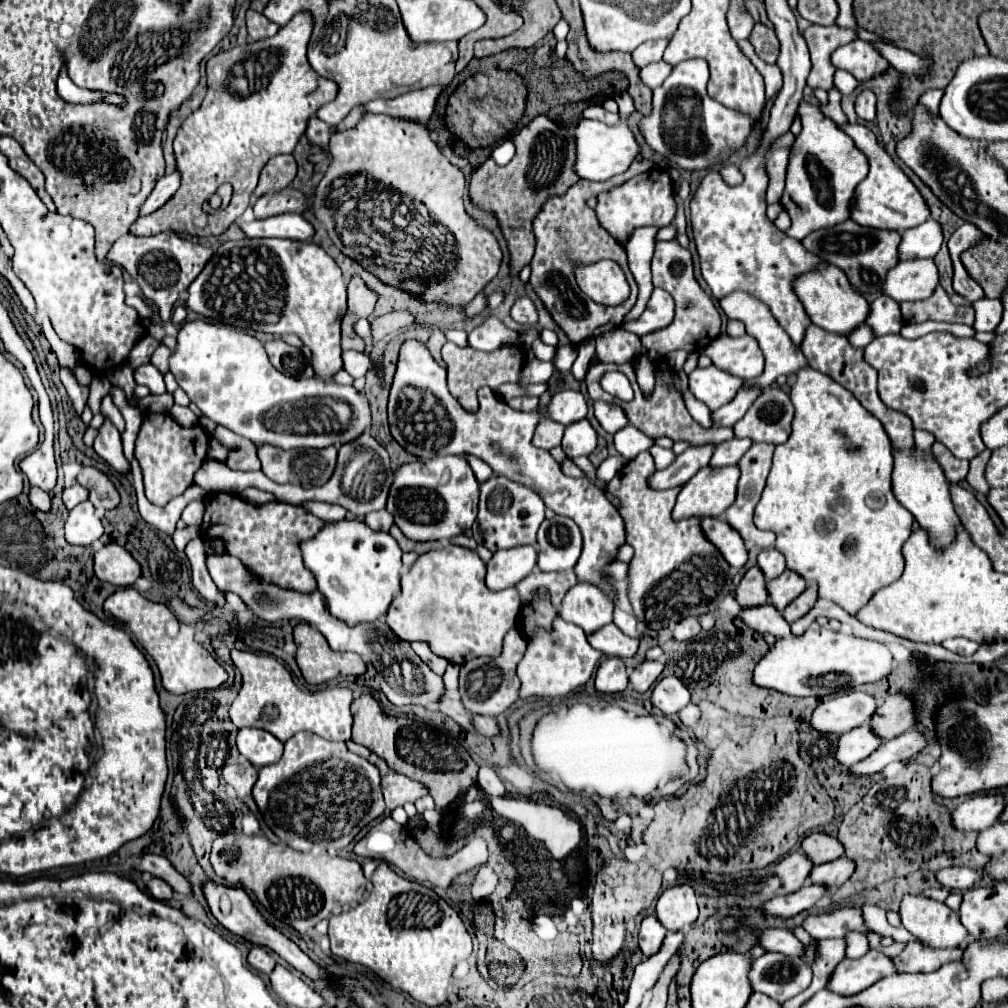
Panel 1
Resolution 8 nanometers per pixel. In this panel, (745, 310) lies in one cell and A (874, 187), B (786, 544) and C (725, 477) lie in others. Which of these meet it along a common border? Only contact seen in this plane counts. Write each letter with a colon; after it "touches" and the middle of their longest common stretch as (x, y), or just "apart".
A: apart
B: touches (799, 370)
C: apart

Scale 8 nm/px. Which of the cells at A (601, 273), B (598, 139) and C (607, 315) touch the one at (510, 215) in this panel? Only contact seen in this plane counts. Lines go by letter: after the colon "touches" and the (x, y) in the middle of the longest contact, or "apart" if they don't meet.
A: apart
B: touches (575, 155)
C: touches (539, 212)

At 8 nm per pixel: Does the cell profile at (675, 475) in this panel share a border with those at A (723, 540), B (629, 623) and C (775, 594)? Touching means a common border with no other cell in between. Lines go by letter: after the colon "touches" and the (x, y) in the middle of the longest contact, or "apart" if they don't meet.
A: apart
B: touches (660, 489)
C: apart

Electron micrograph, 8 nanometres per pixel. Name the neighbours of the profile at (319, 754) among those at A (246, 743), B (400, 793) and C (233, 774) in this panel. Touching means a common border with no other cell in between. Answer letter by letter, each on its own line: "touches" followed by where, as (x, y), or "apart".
A: touches (277, 760)
B: touches (372, 764)
C: touches (252, 789)

